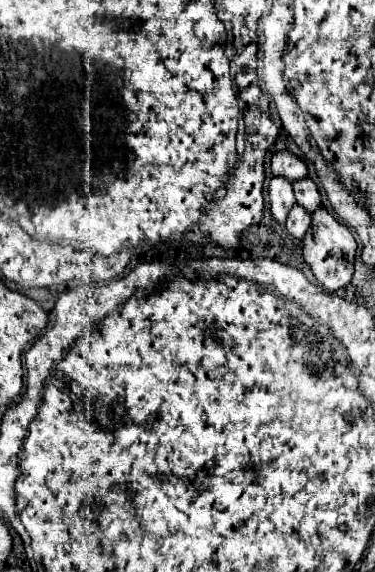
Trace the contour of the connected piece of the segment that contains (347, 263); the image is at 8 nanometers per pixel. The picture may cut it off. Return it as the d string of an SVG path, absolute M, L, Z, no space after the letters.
M318 209L312 213L312 223L308 233L302 241L302 255L308 267L312 269L316 281L330 293L336 293L338 289L346 287L350 283L350 277L354 273L354 255L356 255L356 241L348 227L338 223L326 209Z

